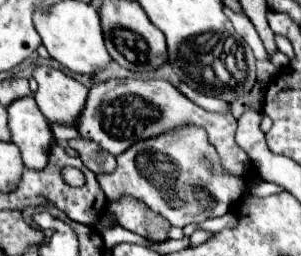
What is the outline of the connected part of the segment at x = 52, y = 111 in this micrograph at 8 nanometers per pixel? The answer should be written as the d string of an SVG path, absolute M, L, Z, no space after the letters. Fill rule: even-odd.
M49 66L35 68L33 78L39 84L35 100L43 116L53 124L75 126L87 102L89 90L75 78Z

